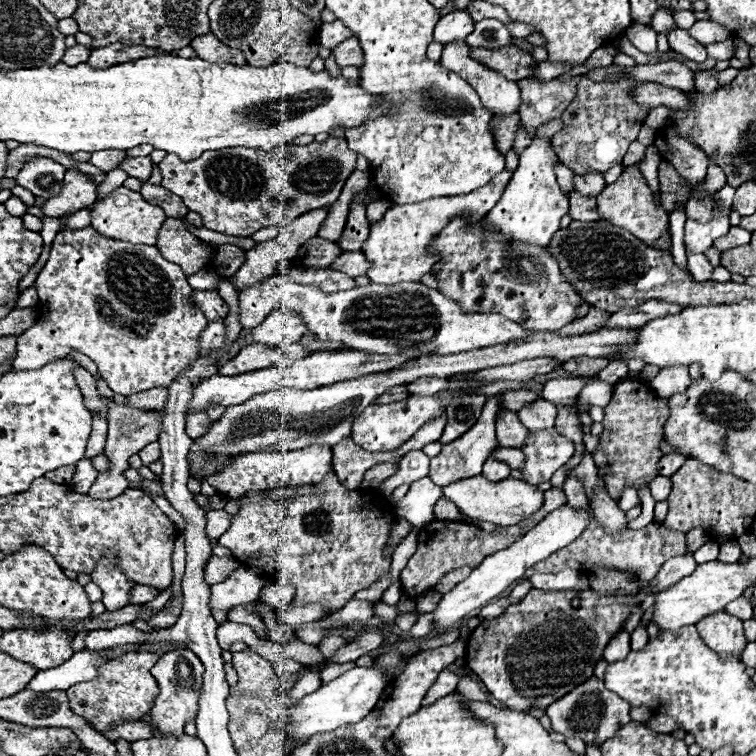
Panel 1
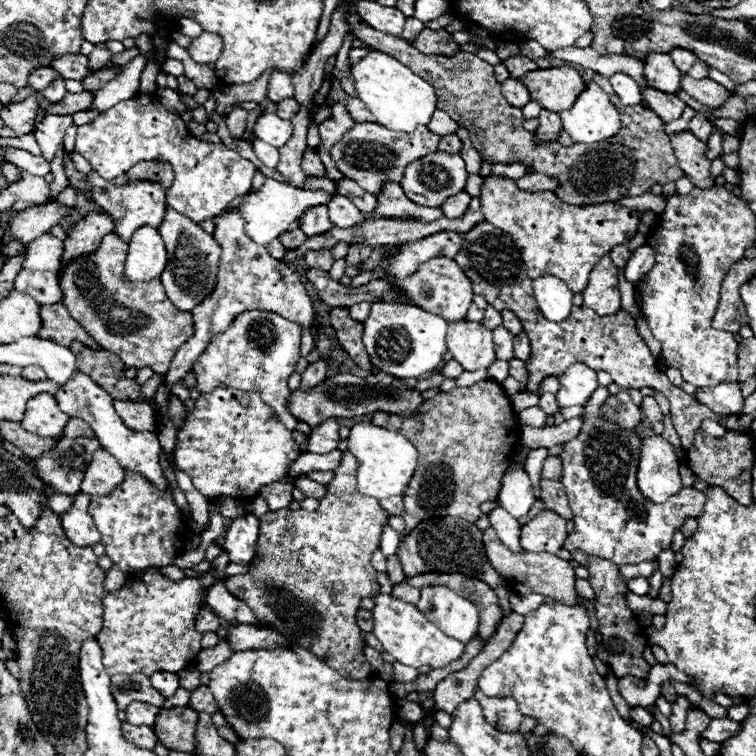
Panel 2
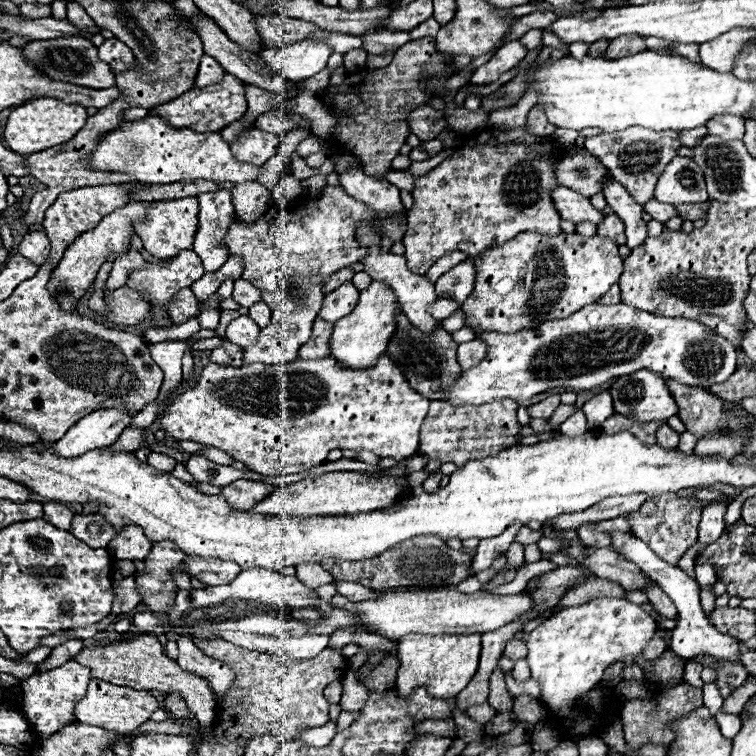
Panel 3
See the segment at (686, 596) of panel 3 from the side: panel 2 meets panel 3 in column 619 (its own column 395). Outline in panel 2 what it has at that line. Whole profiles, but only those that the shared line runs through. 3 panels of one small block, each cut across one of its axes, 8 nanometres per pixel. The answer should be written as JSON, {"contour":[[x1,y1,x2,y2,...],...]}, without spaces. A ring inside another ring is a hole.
{"contour":[[386,524,380,534,380,550,384,552,384,556,390,556,398,552,398,544,400,544,400,534,392,530,390,524]]}

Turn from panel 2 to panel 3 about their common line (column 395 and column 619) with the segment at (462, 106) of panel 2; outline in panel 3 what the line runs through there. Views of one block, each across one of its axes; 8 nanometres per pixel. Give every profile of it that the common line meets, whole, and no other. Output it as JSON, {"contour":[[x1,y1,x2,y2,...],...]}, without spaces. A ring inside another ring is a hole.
{"contour":[[622,34,614,40,610,40,610,46,606,50,606,58,622,58,626,54,638,54,646,50,646,42,640,34]]}

